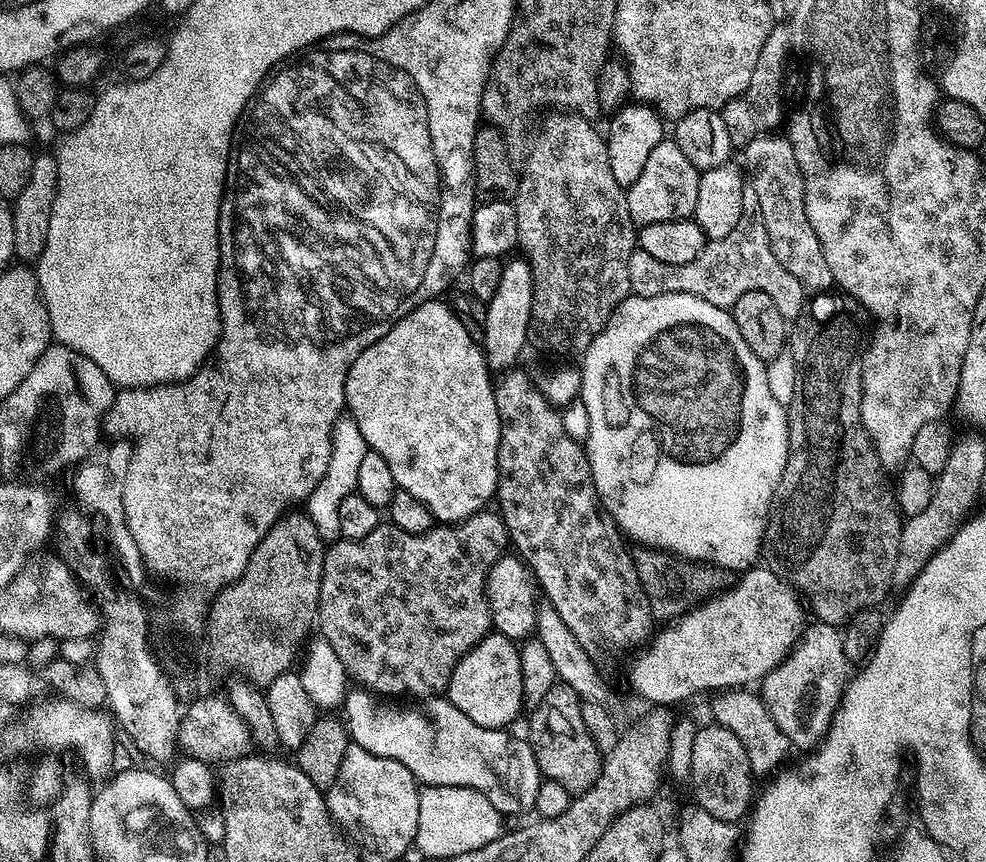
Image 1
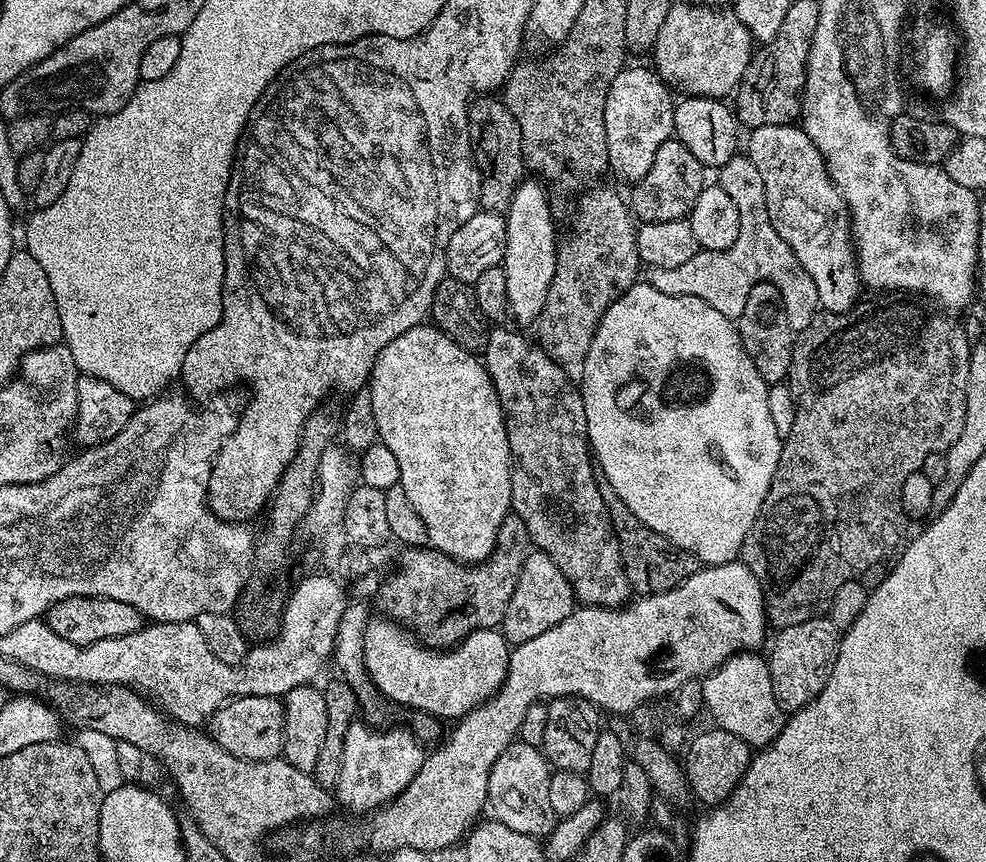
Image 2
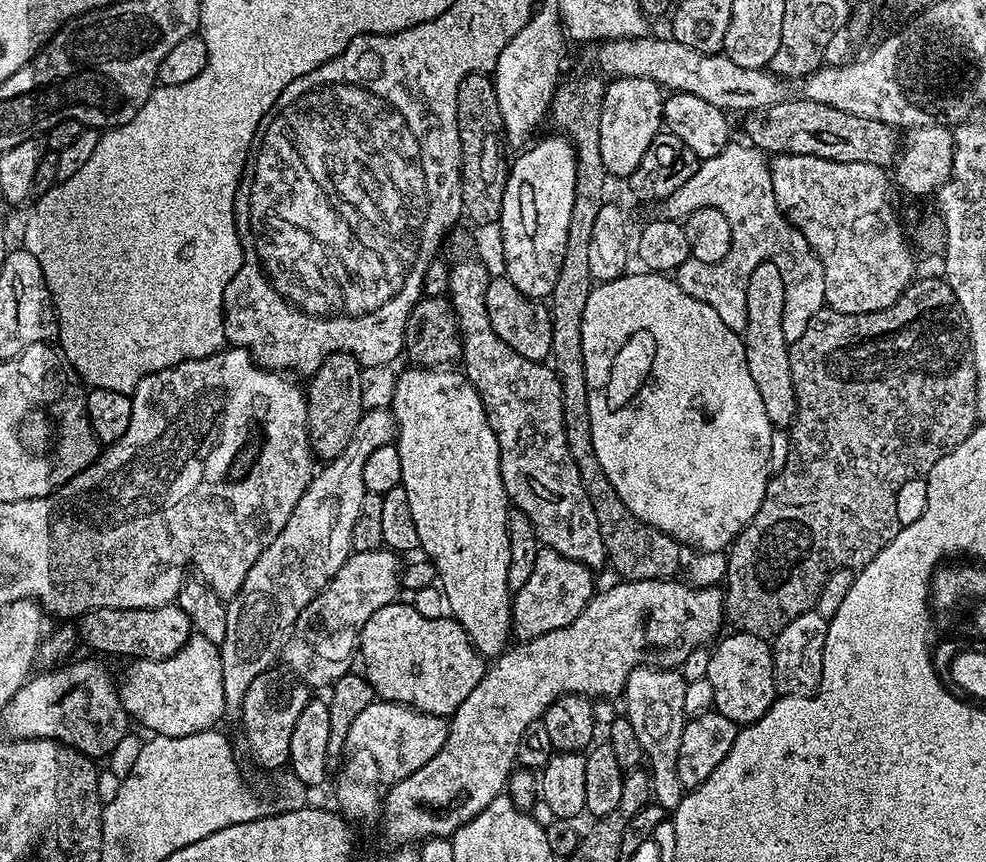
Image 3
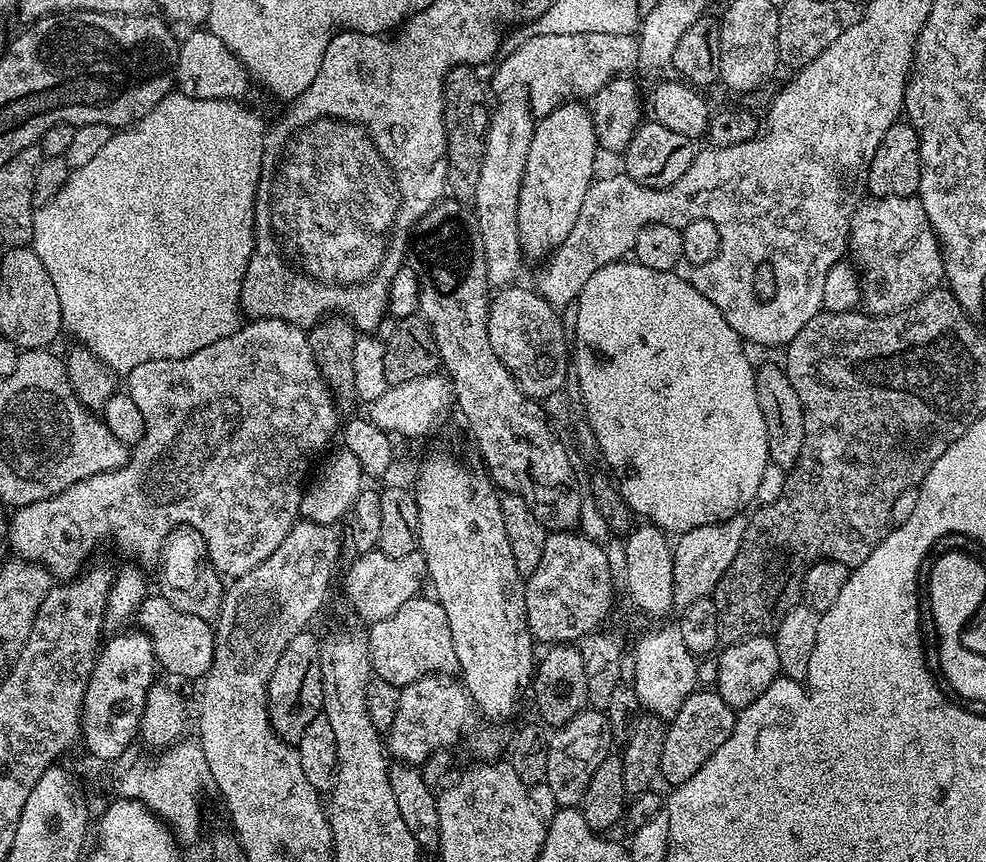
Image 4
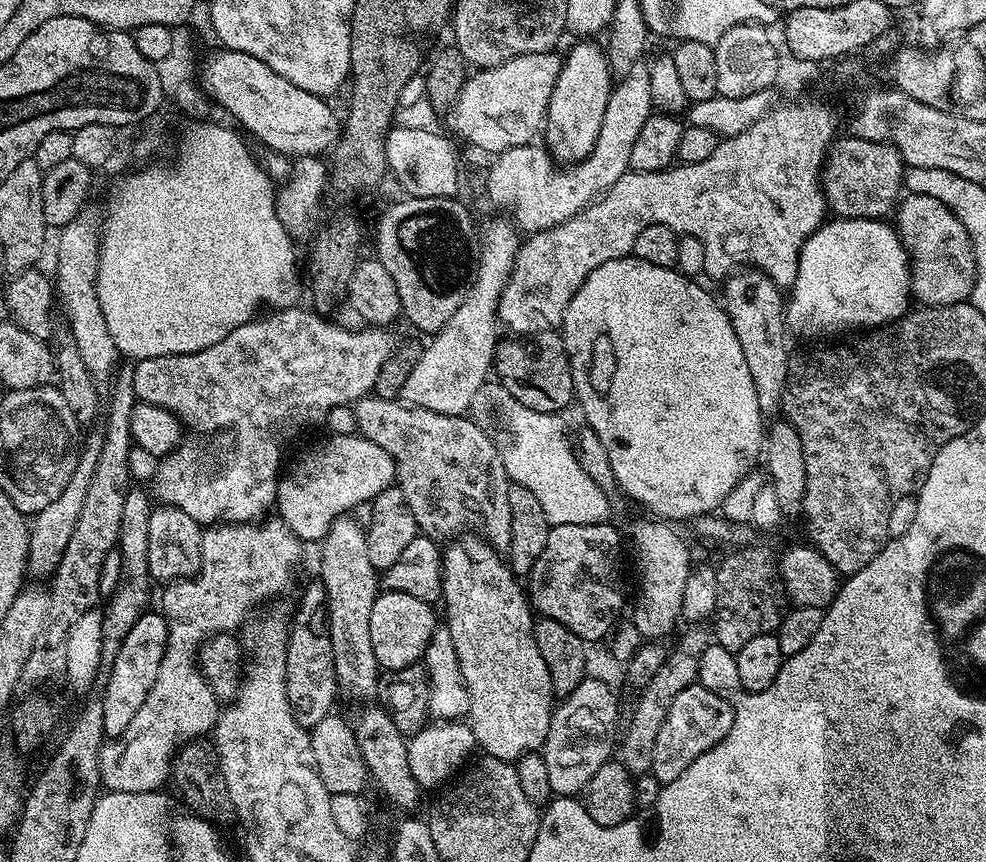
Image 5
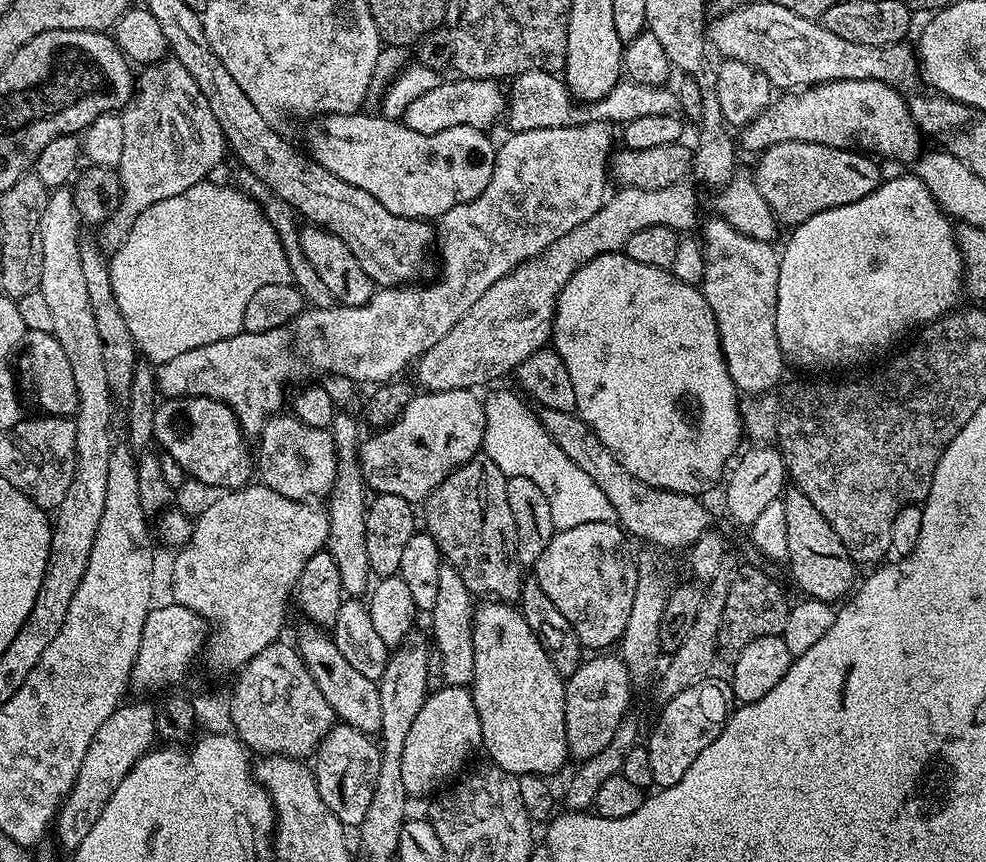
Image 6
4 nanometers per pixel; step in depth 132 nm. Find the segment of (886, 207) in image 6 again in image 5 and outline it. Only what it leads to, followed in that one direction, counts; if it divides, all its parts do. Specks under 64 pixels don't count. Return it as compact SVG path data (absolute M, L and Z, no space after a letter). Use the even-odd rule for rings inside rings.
M832 218L820 225L820 229L805 242L800 251L798 274L790 289L792 301L789 299L786 304L786 324L789 329L797 328L804 336L816 336L819 332L832 336L847 328L871 330L891 324L909 311L912 270L908 252L895 227L891 223L884 223L888 222L883 219Z

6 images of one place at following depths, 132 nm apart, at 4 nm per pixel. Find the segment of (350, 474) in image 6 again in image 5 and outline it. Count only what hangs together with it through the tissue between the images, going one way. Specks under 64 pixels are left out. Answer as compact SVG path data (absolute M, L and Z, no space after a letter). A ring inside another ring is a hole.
M351 515L340 516L324 535L320 548L319 583L323 584L328 599L328 637L332 639L334 650L334 666L336 667L336 683L339 691L353 696L360 702L368 702L377 695L378 681L382 669L374 658L374 646L370 646L370 610L374 610L374 602L378 595L378 569L370 562L370 550L366 550L367 531Z

